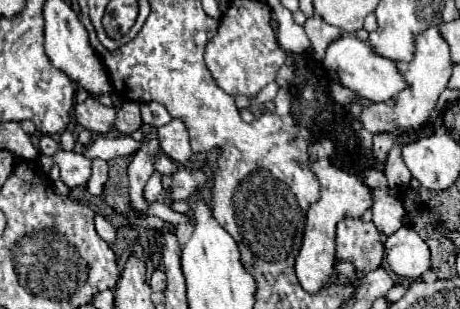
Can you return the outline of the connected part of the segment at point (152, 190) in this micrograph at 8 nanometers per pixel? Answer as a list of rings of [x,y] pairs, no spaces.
[[[153,172],[153,176],[149,178],[149,182],[147,182],[147,186],[145,186],[145,198],[147,198],[149,202],[153,202],[153,200],[157,200],[157,196],[161,194],[161,190],[163,190],[161,174],[159,174],[159,172]]]

